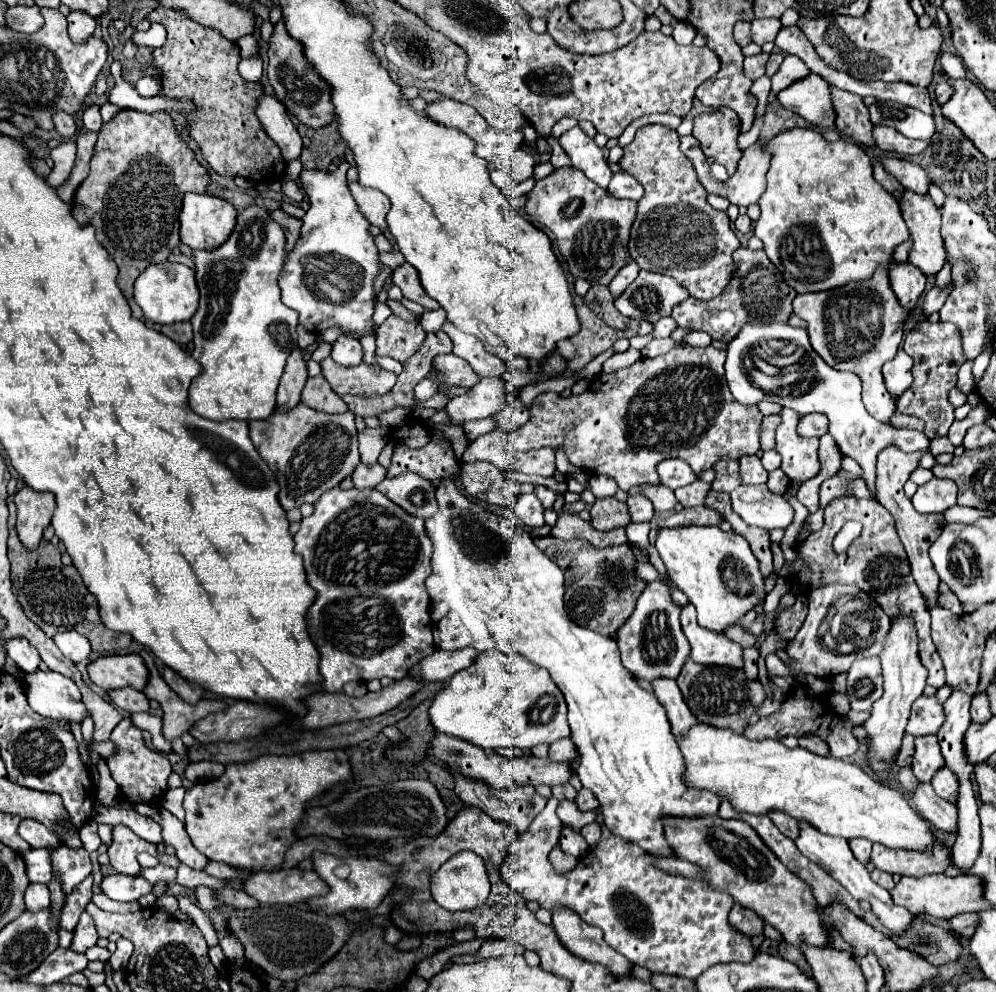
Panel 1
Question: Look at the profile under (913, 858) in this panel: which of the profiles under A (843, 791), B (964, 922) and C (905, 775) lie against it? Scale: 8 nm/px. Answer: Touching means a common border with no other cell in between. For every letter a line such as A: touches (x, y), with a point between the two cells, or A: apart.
A: touches (905, 848)
B: apart
C: apart

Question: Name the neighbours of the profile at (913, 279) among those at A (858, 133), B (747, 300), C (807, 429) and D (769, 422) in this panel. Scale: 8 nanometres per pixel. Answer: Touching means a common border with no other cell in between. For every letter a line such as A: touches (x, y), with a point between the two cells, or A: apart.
A: apart
B: apart
C: apart
D: apart

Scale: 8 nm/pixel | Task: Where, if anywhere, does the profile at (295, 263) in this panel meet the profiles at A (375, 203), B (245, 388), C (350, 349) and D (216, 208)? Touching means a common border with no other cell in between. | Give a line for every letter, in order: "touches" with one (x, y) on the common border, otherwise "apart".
A: touches (357, 204)
B: touches (280, 291)
C: touches (352, 336)
D: apart

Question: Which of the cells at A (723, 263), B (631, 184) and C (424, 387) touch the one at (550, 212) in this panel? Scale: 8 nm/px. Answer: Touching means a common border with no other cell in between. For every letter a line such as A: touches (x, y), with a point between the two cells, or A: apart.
A: touches (630, 230)
B: touches (620, 198)
C: apart

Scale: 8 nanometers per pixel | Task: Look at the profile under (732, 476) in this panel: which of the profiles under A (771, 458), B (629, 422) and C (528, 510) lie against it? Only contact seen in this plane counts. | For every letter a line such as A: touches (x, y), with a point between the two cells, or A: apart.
A: apart
B: touches (723, 459)
C: apart

